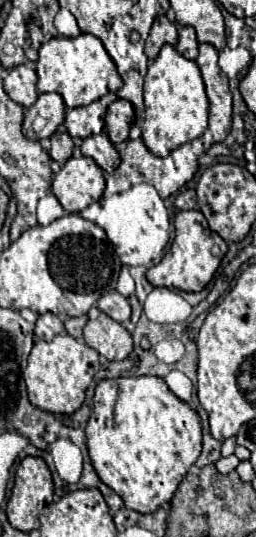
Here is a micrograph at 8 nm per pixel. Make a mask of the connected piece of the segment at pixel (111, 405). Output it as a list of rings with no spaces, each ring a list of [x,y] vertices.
[[[115,377],[103,379],[95,389],[93,415],[85,427],[87,449],[99,479],[109,485],[129,509],[151,513],[161,503],[171,501],[179,483],[185,479],[201,453],[201,417],[185,401],[173,395],[161,377]]]

